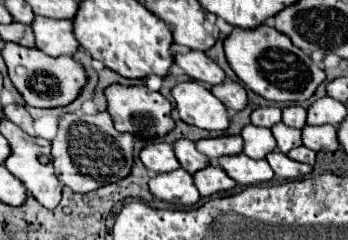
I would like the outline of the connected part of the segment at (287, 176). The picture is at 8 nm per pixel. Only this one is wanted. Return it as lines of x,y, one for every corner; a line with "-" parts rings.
272,151
272,153
268,153
266,161
268,161
268,165
272,167
274,175
276,175
278,179
284,179
284,181
298,179
298,177
302,177
302,175
306,175
306,173
312,171
310,165
292,161
290,157
286,157
286,155
280,153
280,151

